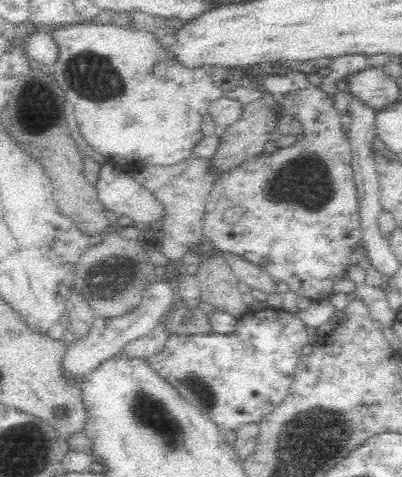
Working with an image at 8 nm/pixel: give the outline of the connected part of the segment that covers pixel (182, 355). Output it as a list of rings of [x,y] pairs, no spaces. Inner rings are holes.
[[[264,306],[244,313],[236,330],[230,334],[169,332],[164,348],[158,354],[142,359],[148,368],[152,368],[152,371],[162,376],[170,386],[174,386],[176,392],[188,404],[215,422],[224,433],[228,430],[237,430],[246,422],[259,422],[286,398],[292,370],[307,351],[306,327],[305,322],[297,314],[292,315],[282,308]]]

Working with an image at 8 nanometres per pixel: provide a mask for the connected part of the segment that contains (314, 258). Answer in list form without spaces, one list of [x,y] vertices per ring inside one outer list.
[[[302,70],[268,74],[265,93],[283,104],[286,114],[302,123],[305,133],[291,147],[279,148],[272,154],[261,153],[221,173],[205,204],[204,234],[207,241],[224,253],[262,268],[273,280],[288,282],[296,295],[320,299],[332,293],[332,286],[344,276],[342,270],[350,266],[348,258],[354,252],[354,244],[362,238],[362,216],[358,212],[351,147],[342,130],[341,115],[334,108],[335,100],[306,78],[308,73]]]

